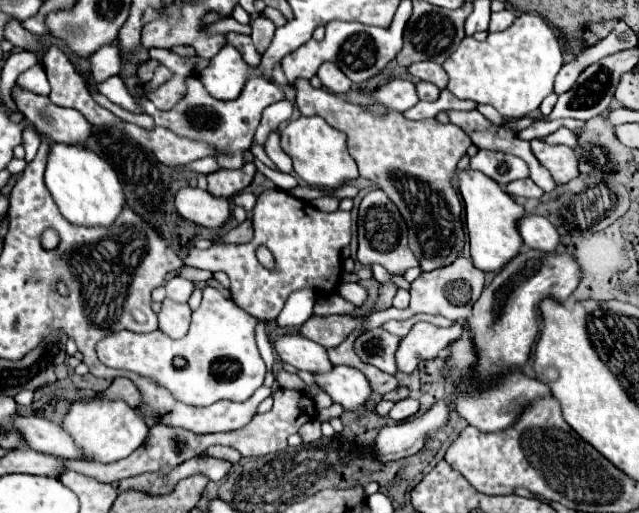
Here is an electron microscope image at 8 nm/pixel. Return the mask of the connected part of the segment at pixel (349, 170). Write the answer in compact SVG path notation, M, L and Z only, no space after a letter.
M301 116L297 120L291 120L281 130L281 148L293 160L295 174L311 188L337 190L343 184L353 182L353 180L359 178L357 164L347 152L345 134L335 130L335 128L331 128L319 116L311 116L311 118Z

